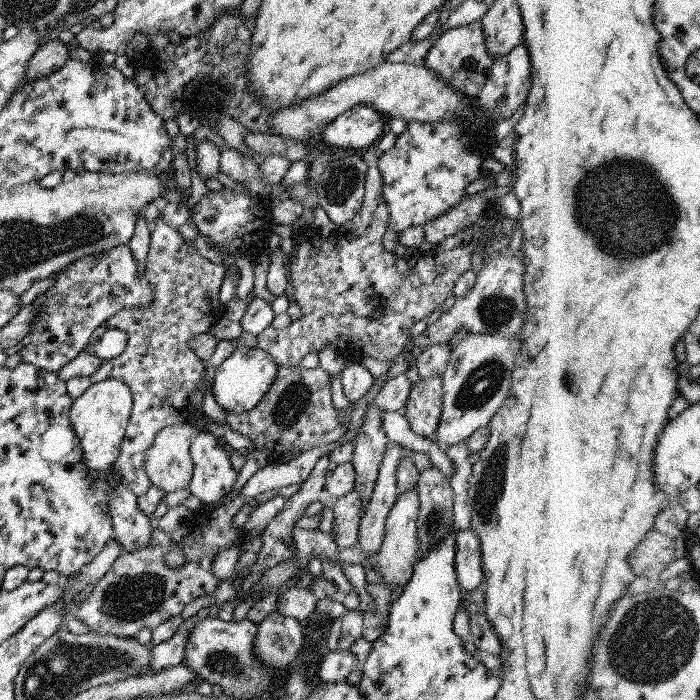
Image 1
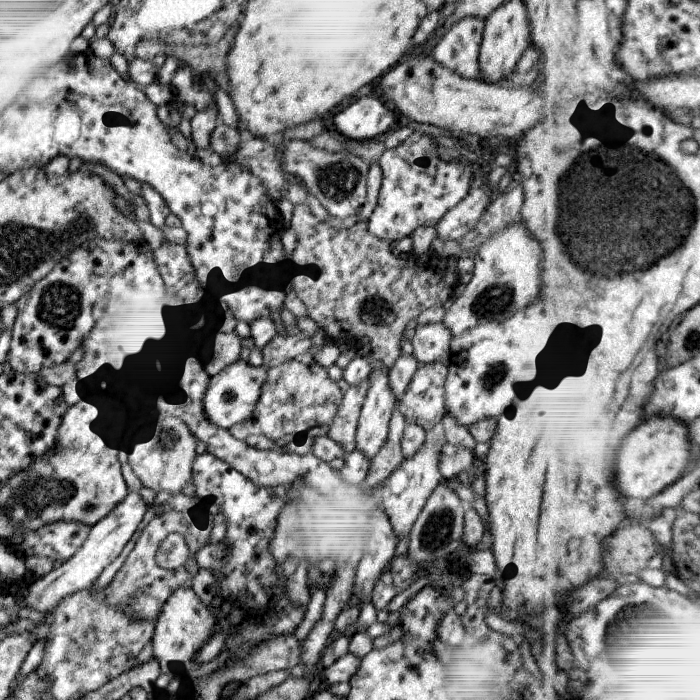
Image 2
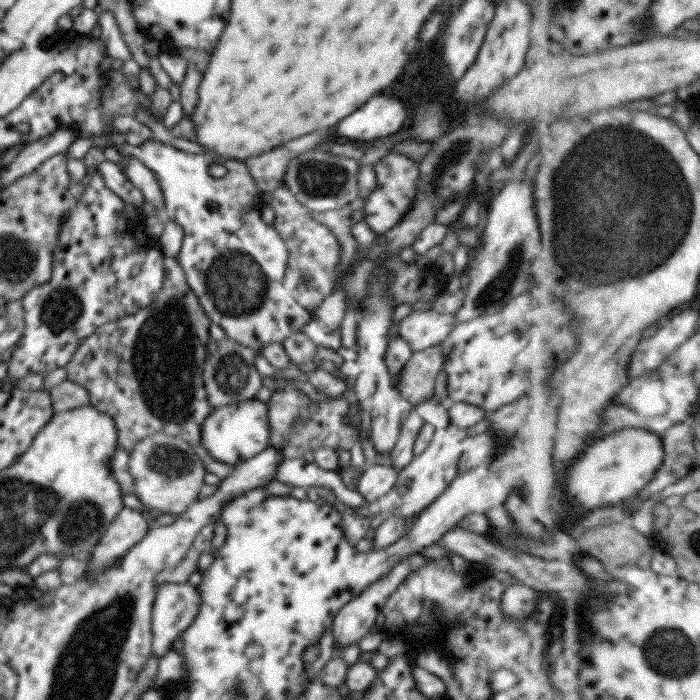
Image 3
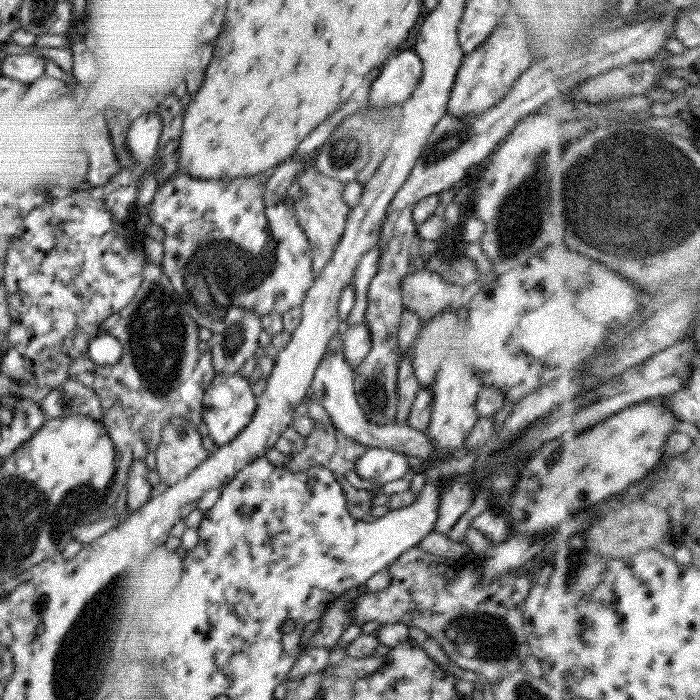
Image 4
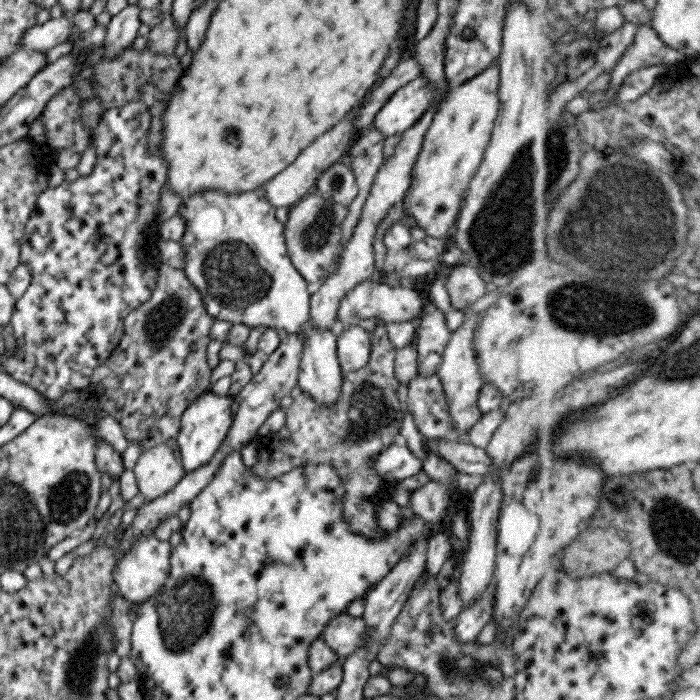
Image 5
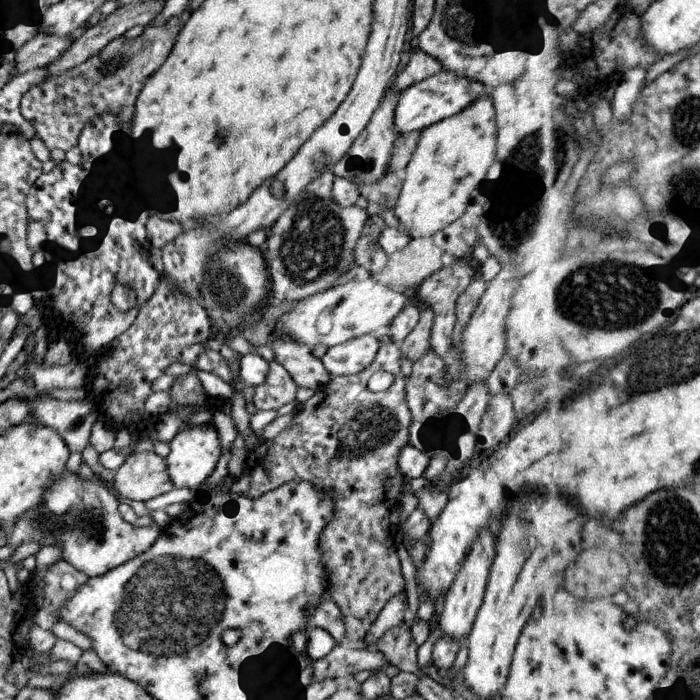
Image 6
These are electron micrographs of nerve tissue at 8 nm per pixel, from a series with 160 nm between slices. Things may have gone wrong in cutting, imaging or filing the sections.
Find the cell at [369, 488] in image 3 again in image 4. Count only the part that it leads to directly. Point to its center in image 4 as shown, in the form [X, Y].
[379, 465]

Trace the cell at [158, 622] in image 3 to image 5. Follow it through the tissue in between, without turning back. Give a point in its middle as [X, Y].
[143, 571]

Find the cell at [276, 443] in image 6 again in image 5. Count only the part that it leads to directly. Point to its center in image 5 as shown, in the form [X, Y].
[343, 437]

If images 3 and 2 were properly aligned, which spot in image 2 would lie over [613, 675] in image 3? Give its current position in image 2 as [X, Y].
[587, 670]

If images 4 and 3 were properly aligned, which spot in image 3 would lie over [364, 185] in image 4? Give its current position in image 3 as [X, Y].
[351, 212]

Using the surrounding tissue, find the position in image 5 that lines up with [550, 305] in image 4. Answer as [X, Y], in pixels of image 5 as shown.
[532, 335]

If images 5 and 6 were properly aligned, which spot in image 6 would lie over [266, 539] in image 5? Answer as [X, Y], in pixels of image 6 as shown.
[275, 540]

